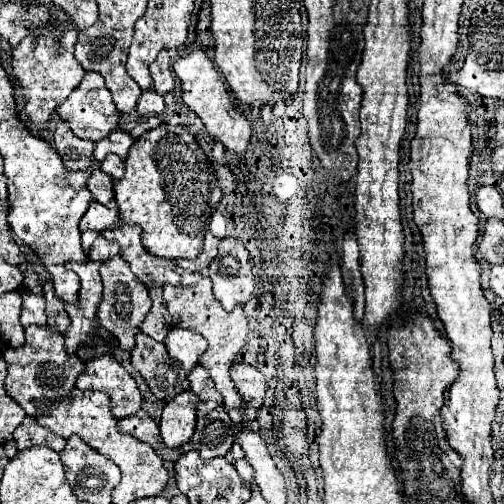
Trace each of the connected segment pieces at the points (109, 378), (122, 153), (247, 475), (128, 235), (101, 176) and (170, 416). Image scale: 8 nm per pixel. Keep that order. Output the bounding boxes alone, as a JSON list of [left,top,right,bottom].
[[76,355,142,419],[94,129,134,163],[234,459,253,491],[102,225,182,287],[86,165,114,205],[160,391,196,447]]

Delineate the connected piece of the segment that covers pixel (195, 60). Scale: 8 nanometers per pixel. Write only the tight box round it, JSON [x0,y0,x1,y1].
[172,51,250,153]

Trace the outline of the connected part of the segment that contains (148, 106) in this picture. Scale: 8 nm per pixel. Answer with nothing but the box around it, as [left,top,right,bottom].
[136,89,164,115]

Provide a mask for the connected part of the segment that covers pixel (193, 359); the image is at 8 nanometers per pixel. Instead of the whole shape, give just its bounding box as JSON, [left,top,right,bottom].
[164,327,206,371]

